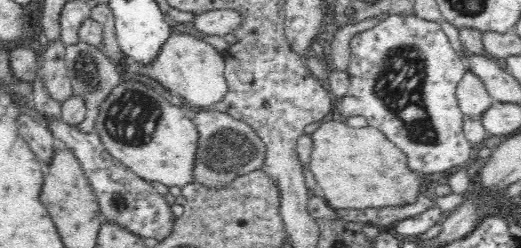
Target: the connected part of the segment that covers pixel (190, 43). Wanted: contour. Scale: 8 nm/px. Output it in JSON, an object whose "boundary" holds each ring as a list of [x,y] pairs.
{"boundary":[[[172,31],[152,62],[143,64],[143,62],[131,61],[130,64],[121,66],[126,73],[130,71],[132,75],[142,74],[150,77],[172,94],[182,97],[185,106],[190,104],[190,106],[198,107],[198,110],[212,108],[218,100],[222,100],[223,94],[227,91],[223,52],[206,44],[204,39],[196,38],[186,32]]]}

